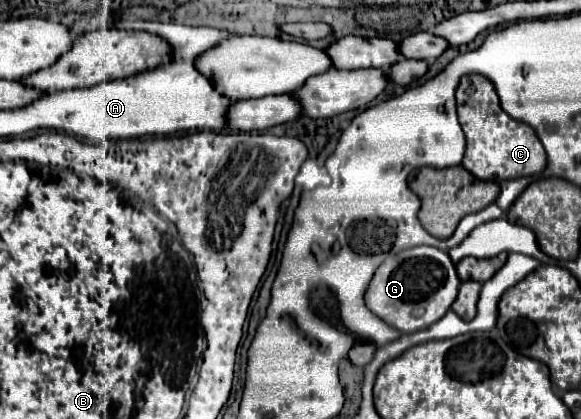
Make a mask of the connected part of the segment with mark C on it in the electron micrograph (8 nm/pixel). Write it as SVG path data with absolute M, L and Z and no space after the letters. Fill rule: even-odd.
M465 75L457 89L457 113L467 139L463 167L483 181L503 183L517 177L533 177L547 167L547 153L535 131L511 119L499 105L493 83L483 75Z

